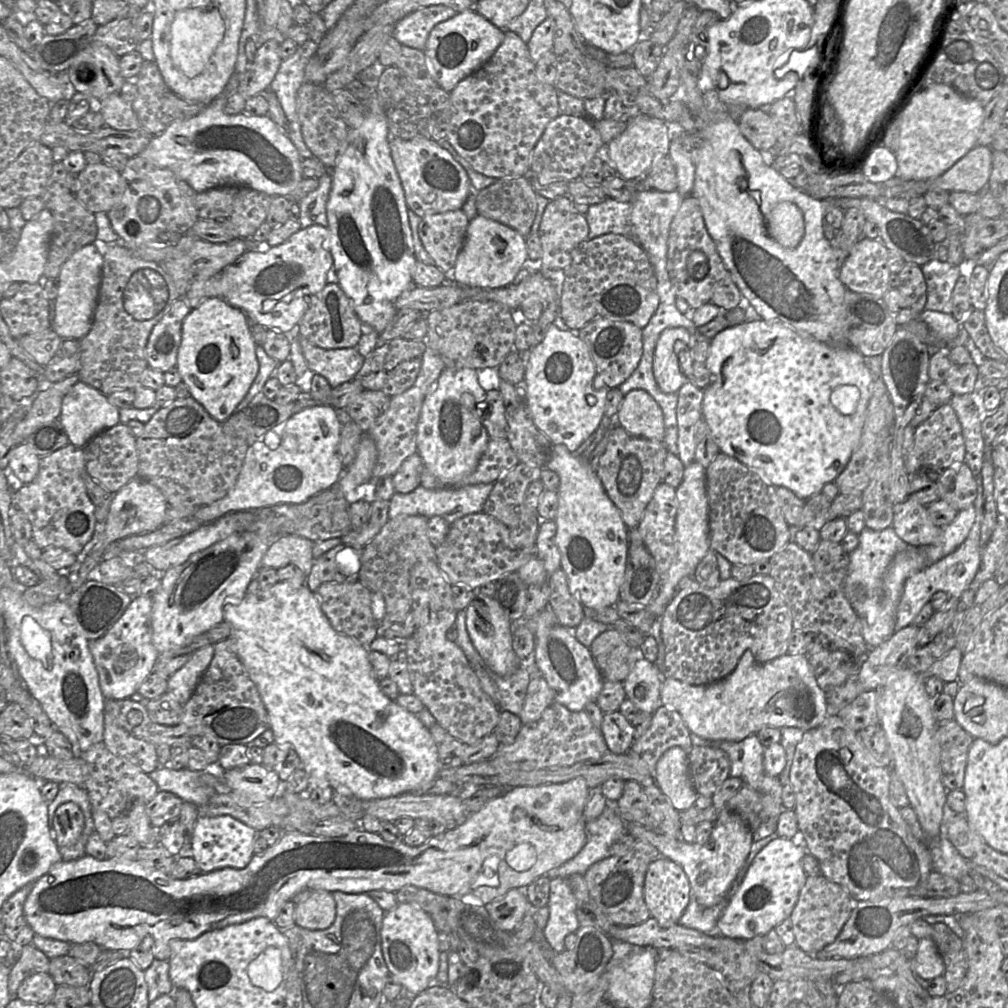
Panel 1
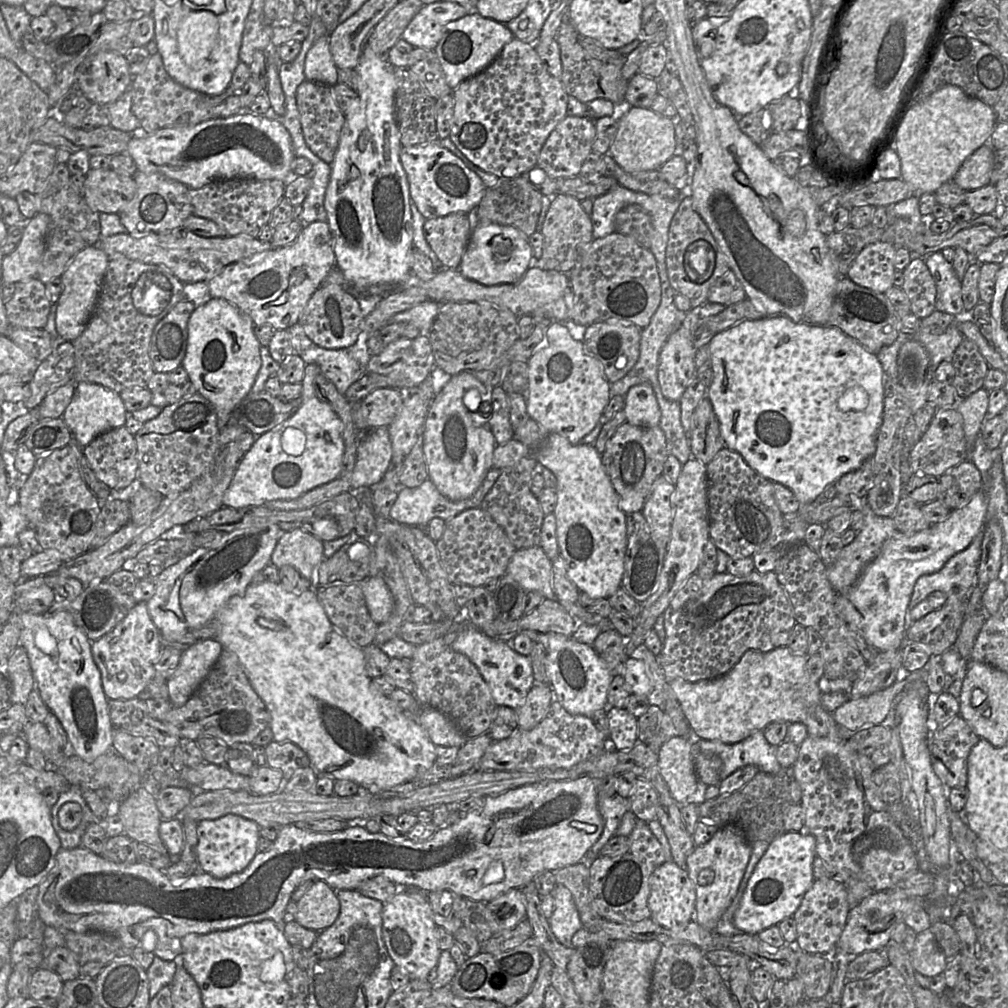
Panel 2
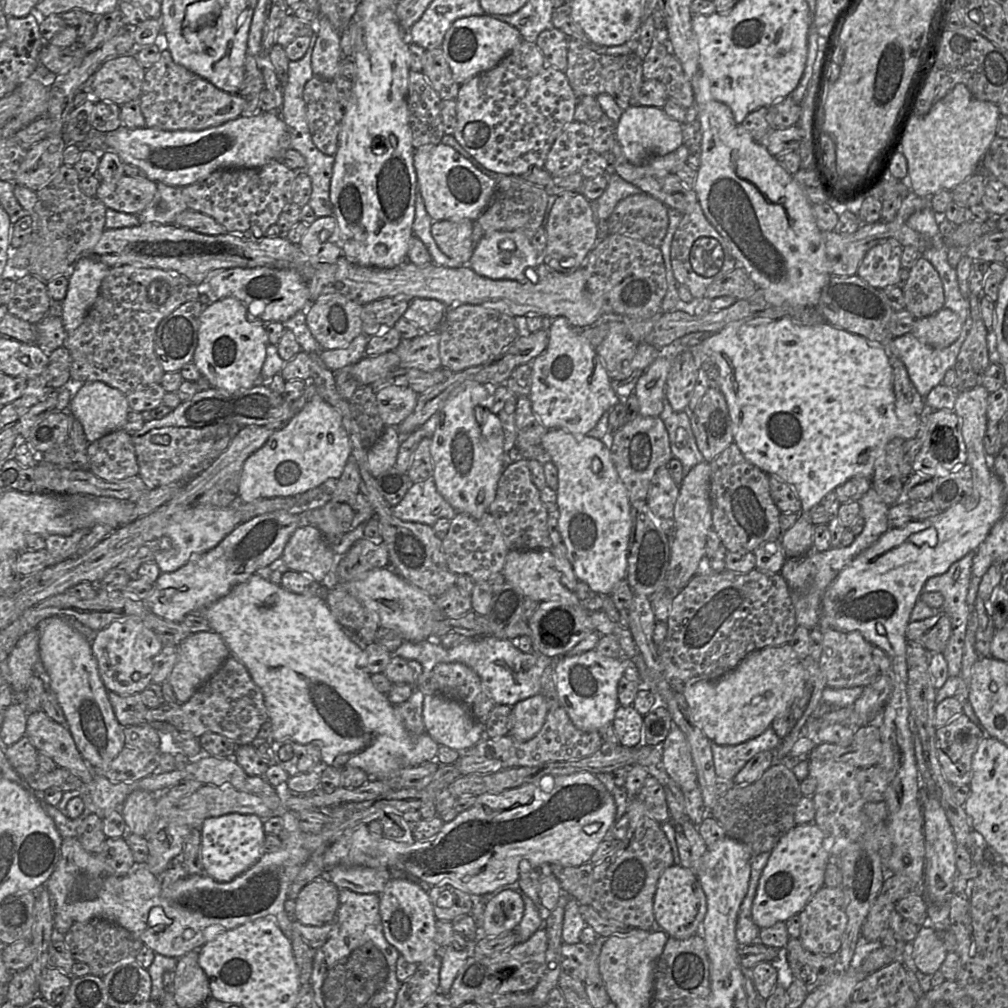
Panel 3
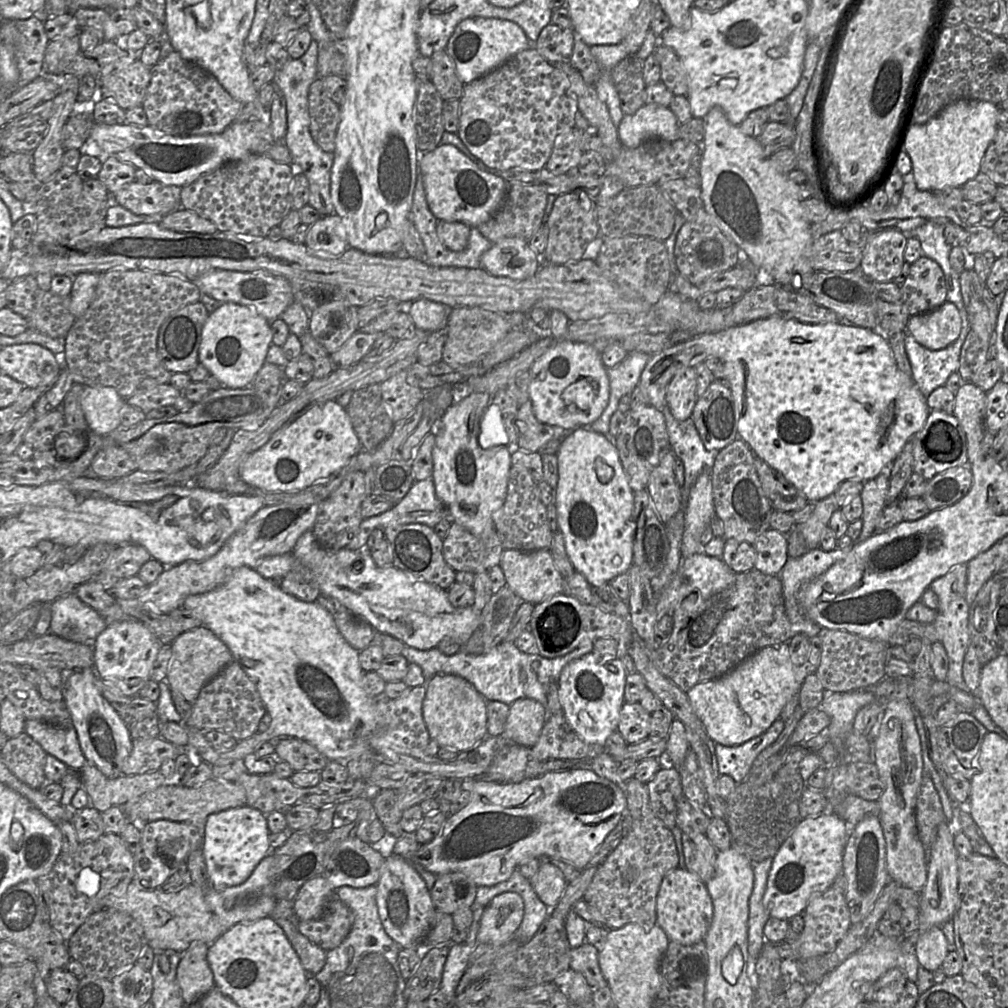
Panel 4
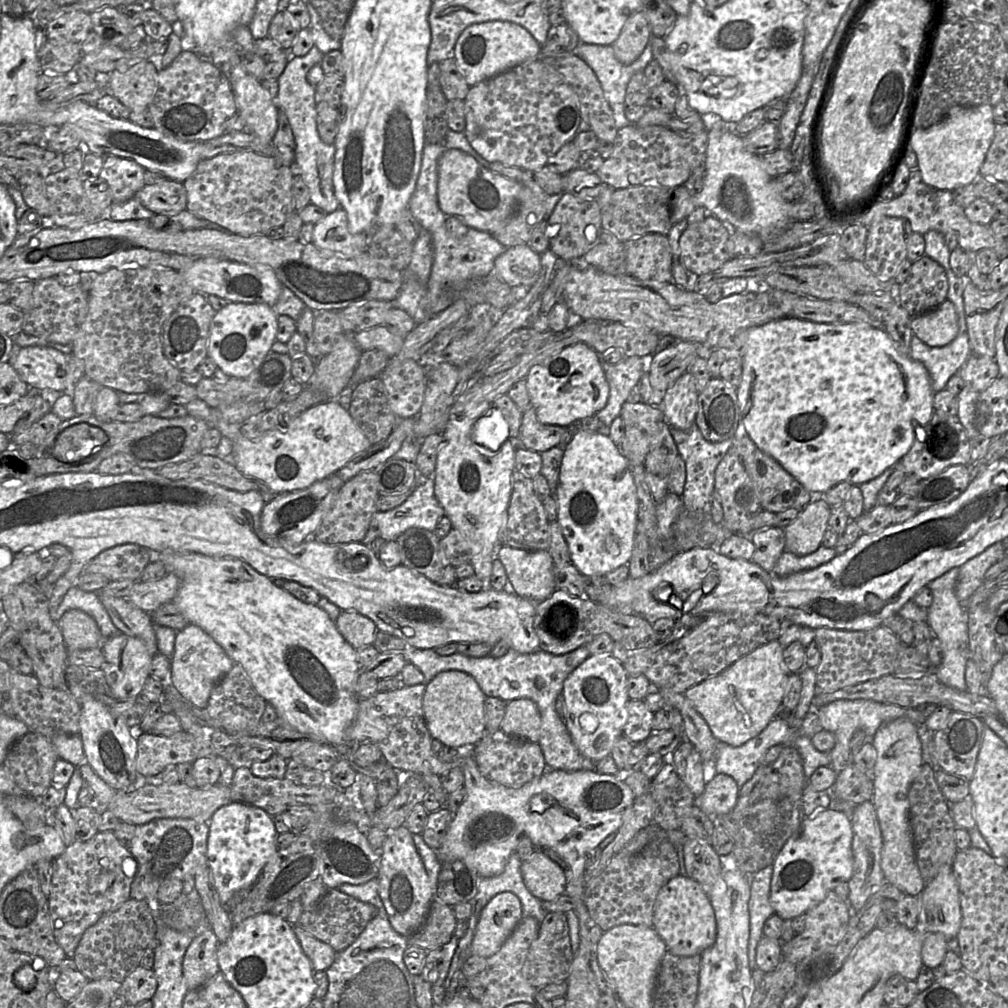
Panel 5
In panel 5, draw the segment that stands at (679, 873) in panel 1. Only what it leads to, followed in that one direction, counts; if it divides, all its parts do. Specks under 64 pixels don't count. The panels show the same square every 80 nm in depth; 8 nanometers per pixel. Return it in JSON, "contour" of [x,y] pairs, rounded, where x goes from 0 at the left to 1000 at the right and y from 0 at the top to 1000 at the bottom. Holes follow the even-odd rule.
{"contour":[[[677,867],[665,872],[655,882],[649,897],[647,920],[663,942],[676,948],[696,945],[708,937],[711,929],[709,905],[703,888],[691,874]]]}

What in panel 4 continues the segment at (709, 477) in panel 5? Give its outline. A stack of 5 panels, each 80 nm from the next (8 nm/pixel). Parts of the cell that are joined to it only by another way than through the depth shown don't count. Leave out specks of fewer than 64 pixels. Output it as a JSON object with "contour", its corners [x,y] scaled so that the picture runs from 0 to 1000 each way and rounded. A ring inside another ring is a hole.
{"contour":[[[661,400],[656,409],[661,419],[664,442],[679,460],[680,478],[676,484],[676,503],[679,503],[692,472],[697,468],[705,469],[713,447],[699,444],[686,414],[672,417]]]}

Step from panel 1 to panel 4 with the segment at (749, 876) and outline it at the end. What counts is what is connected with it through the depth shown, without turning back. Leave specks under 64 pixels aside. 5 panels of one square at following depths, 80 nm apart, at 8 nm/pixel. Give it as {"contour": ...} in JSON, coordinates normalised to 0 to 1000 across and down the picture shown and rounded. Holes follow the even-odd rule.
{"contour":[[[817,806],[795,813],[766,854],[757,889],[757,897],[764,910],[784,912],[796,906],[809,888],[825,880],[829,869],[836,864],[836,848],[843,826],[844,821],[827,806]]]}

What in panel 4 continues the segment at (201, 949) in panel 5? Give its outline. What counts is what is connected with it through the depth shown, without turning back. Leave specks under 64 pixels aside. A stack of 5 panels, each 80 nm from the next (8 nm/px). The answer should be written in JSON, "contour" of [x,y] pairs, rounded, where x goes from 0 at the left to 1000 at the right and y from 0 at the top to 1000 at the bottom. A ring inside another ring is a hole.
{"contour":[[[202,935],[190,936],[181,946],[175,970],[184,997],[196,993],[213,978],[211,965],[205,953],[207,938]]]}

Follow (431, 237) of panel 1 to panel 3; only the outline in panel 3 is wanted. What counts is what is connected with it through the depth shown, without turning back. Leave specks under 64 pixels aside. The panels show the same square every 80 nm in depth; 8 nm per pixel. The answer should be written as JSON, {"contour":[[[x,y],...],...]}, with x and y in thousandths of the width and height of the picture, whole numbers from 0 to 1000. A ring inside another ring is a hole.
{"contour":[[[465,217],[434,218],[429,219],[428,233],[442,254],[463,260],[469,251],[468,227]]]}

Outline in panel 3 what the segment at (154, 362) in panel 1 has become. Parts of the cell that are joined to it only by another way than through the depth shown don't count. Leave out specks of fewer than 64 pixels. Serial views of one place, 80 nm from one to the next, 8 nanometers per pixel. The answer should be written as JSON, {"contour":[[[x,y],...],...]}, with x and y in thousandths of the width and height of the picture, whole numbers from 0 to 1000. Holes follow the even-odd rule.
{"contour":[[[197,298],[186,299],[158,320],[154,332],[154,351],[164,369],[179,368],[184,361],[190,359],[196,338],[197,315],[203,304]]]}

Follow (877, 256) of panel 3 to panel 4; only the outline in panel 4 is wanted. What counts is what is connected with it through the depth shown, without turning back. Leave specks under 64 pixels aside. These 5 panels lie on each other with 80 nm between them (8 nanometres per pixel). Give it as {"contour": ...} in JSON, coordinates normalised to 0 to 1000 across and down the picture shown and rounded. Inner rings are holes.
{"contour":[[[876,227],[861,232],[853,270],[866,279],[886,279],[894,271],[902,236],[902,231],[891,227]]]}

